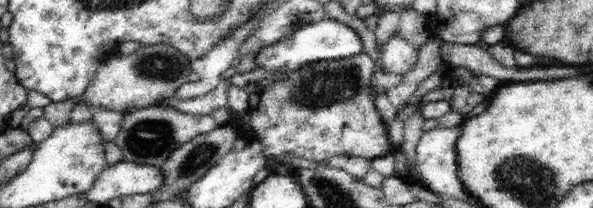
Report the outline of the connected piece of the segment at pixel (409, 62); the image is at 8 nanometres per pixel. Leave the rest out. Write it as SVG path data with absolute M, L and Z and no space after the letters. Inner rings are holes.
M394 33L388 42L378 48L380 59L389 73L405 76L417 66L419 53L409 42Z

